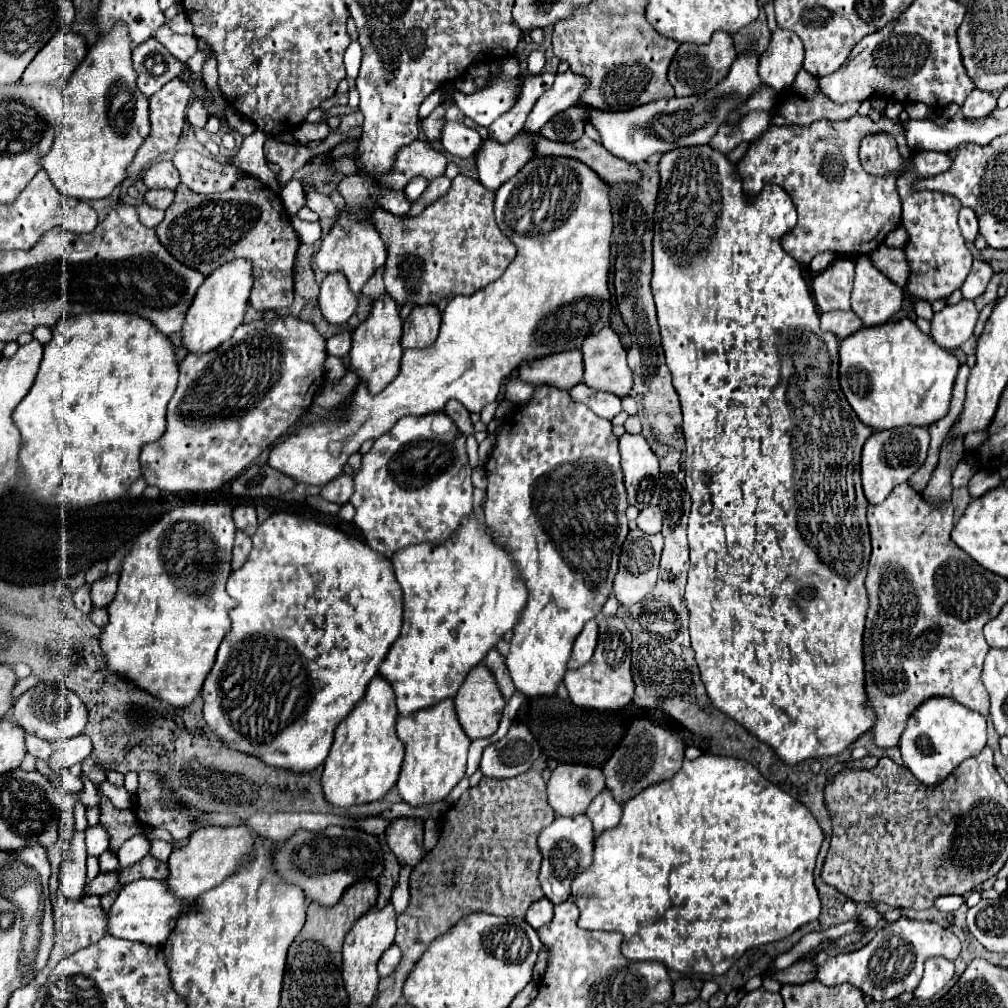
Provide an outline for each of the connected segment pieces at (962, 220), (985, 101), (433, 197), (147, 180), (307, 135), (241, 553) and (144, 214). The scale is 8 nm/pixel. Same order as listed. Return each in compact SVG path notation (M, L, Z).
M962 208L958 212L958 226L960 226L960 232L962 232L962 236L966 240L972 242L976 238L976 234L978 234L978 222L976 222L976 216L974 216L972 210Z
M974 90L964 106L962 106L962 114L964 118L984 118L988 116L992 110L996 108L996 98L990 94L990 92L984 92L984 90Z
M440 176L440 178L434 178L428 188L424 190L424 194L410 206L410 210L406 212L406 218L412 218L412 216L418 216L428 204L436 202L440 196L444 196L446 192L450 190L450 180L446 176Z
M162 160L162 162L156 162L156 164L148 166L148 170L144 174L144 184L148 188L176 190L176 186L180 184L180 176L178 176L178 170L174 168L172 162Z
M326 122L302 123L294 128L292 134L301 144L307 145L312 141L323 141L330 133L330 127Z
M238 530L236 532L236 542L234 542L234 552L232 552L232 570L238 570L246 562L250 550L252 550L250 536L246 536L244 532Z
M142 202L140 206L136 206L136 210L138 210L140 222L142 222L144 226L148 226L148 228L156 228L158 222L164 218L164 212L162 212L162 210L156 210L156 208L148 206L146 202Z

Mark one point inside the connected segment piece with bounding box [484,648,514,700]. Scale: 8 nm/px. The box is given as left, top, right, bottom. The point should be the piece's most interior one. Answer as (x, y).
(494, 661)

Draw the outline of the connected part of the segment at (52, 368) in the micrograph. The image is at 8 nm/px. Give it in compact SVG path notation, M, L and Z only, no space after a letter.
M92 312L92 314L80 314L72 318L64 318L54 328L52 340L44 346L44 356L40 362L38 376L30 388L30 392L24 396L24 400L14 410L14 422L22 434L22 450L20 450L20 464L24 468L26 486L30 488L36 498L44 502L60 502L72 508L84 508L94 506L100 502L118 500L124 496L130 488L130 484L140 478L140 450L148 442L156 442L164 430L166 430L166 404L170 402L174 390L178 384L178 360L174 346L168 336L164 336L156 326L152 326L150 320L136 316L136 314L116 314L116 312Z

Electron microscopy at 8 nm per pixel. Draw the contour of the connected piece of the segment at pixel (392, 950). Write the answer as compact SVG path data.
M392 944L392 946L382 954L382 958L380 958L380 962L378 962L378 974L380 974L380 978L392 974L392 970L396 970L398 962L400 962L400 948L398 948L396 944Z

